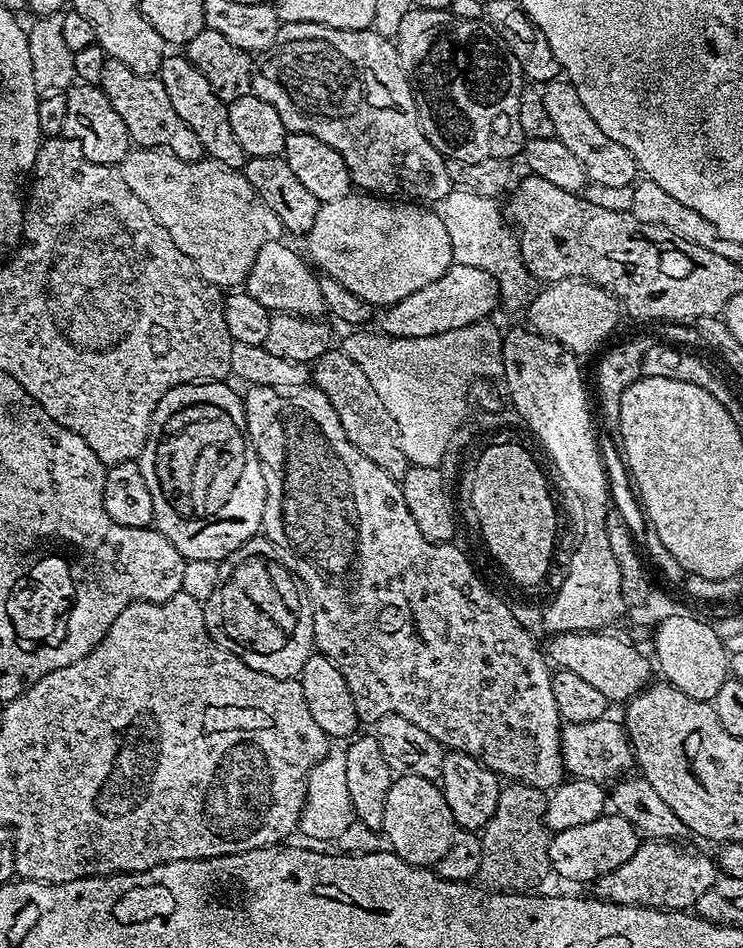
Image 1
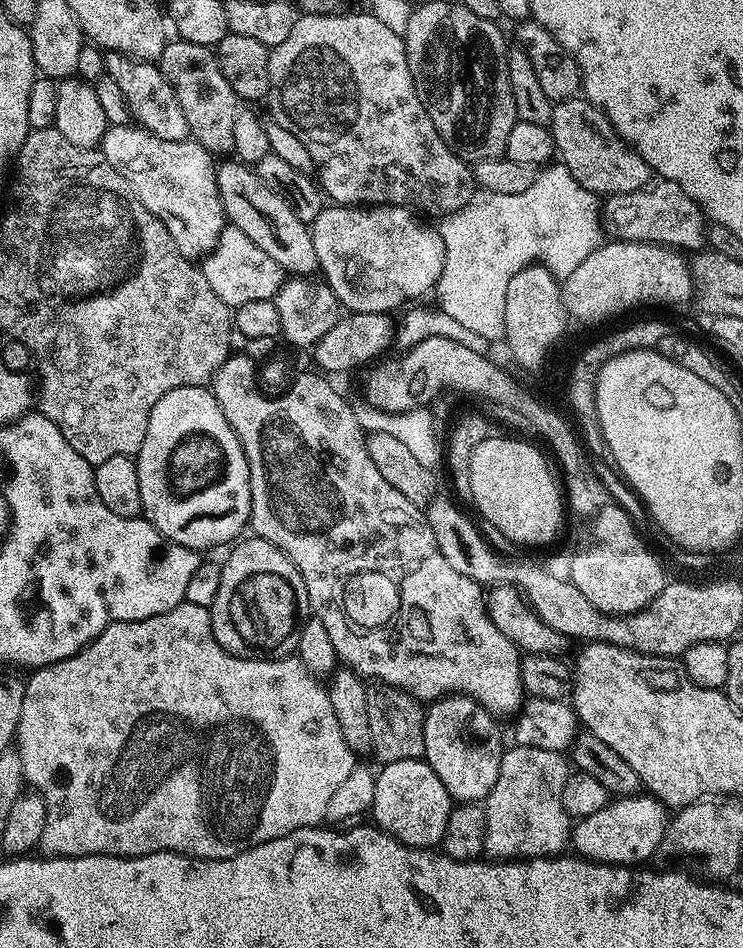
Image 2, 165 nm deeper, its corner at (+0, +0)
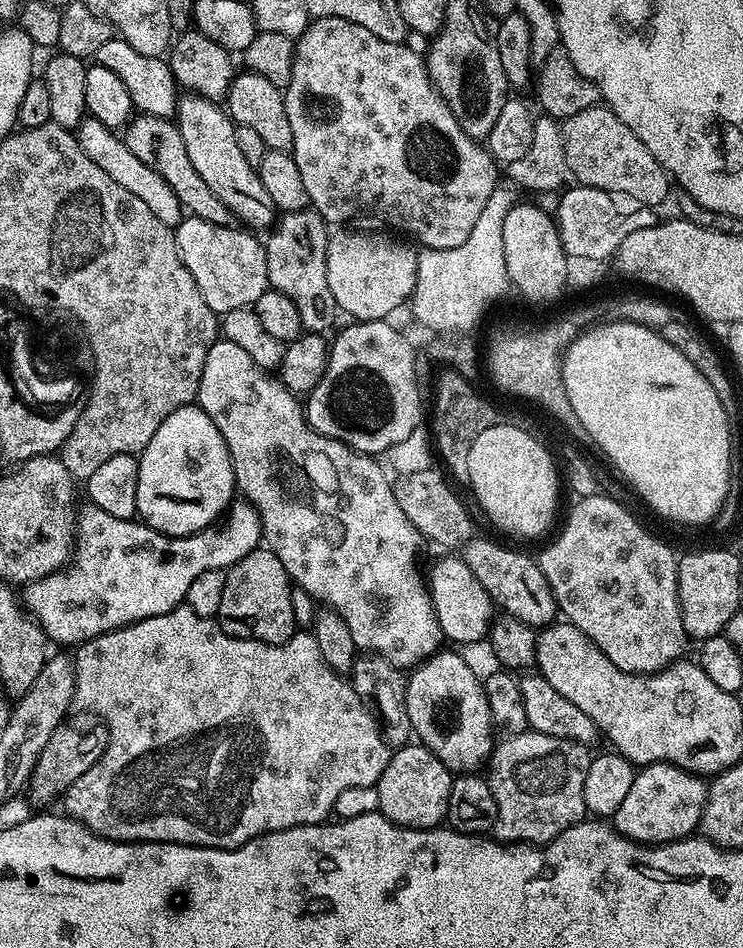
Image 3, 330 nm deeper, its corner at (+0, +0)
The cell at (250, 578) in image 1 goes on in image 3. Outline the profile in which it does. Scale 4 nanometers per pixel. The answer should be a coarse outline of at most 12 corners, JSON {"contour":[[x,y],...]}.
{"contour":[[261,546],[227,569],[226,634],[284,644],[293,581]]}

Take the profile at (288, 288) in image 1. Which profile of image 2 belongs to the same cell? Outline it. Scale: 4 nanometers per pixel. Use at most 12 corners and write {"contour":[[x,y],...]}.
{"contour":[[224,227],[202,271],[233,310],[273,299],[284,269]]}

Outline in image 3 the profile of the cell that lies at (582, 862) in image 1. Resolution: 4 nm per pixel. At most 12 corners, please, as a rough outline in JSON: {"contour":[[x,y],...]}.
{"contour":[[673,764],[637,771],[610,823],[640,844],[699,829],[705,777]]}

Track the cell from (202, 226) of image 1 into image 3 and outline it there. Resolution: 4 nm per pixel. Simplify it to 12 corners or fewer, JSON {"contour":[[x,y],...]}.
{"contour":[[85,115],[78,139],[90,162],[142,198],[160,221],[180,223],[174,190],[130,154],[113,129]]}

